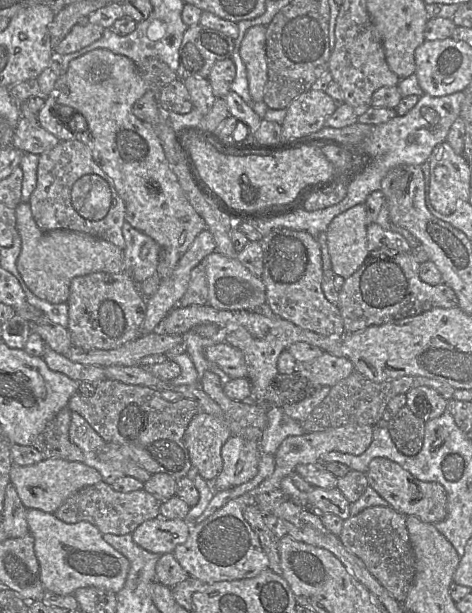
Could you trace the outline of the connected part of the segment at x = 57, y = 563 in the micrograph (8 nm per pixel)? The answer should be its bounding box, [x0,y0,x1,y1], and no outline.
[26,509,129,595]

